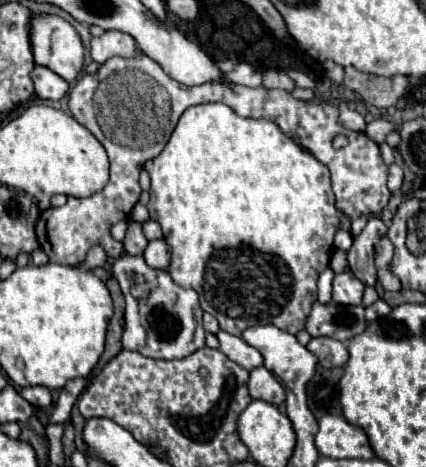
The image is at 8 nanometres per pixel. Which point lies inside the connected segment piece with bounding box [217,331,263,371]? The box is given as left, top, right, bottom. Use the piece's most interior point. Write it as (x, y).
(235, 348)

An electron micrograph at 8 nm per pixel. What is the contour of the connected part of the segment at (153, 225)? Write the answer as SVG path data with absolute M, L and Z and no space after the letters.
M147 221L147 223L143 223L143 233L145 233L145 237L147 237L149 241L153 241L153 239L161 239L161 237L163 237L161 227L159 227L157 221Z

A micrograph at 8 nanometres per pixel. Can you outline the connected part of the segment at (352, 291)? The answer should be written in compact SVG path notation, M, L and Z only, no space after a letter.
M343 271L335 275L333 281L333 303L339 305L361 305L365 285L353 275L353 271Z

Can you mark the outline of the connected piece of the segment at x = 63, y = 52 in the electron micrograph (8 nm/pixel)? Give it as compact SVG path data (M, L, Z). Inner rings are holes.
M35 15L29 27L31 27L35 63L55 71L65 81L73 83L79 77L79 73L83 69L83 61L85 61L85 47L83 47L79 33L71 27L71 23L67 23L65 19L61 19L57 15Z

